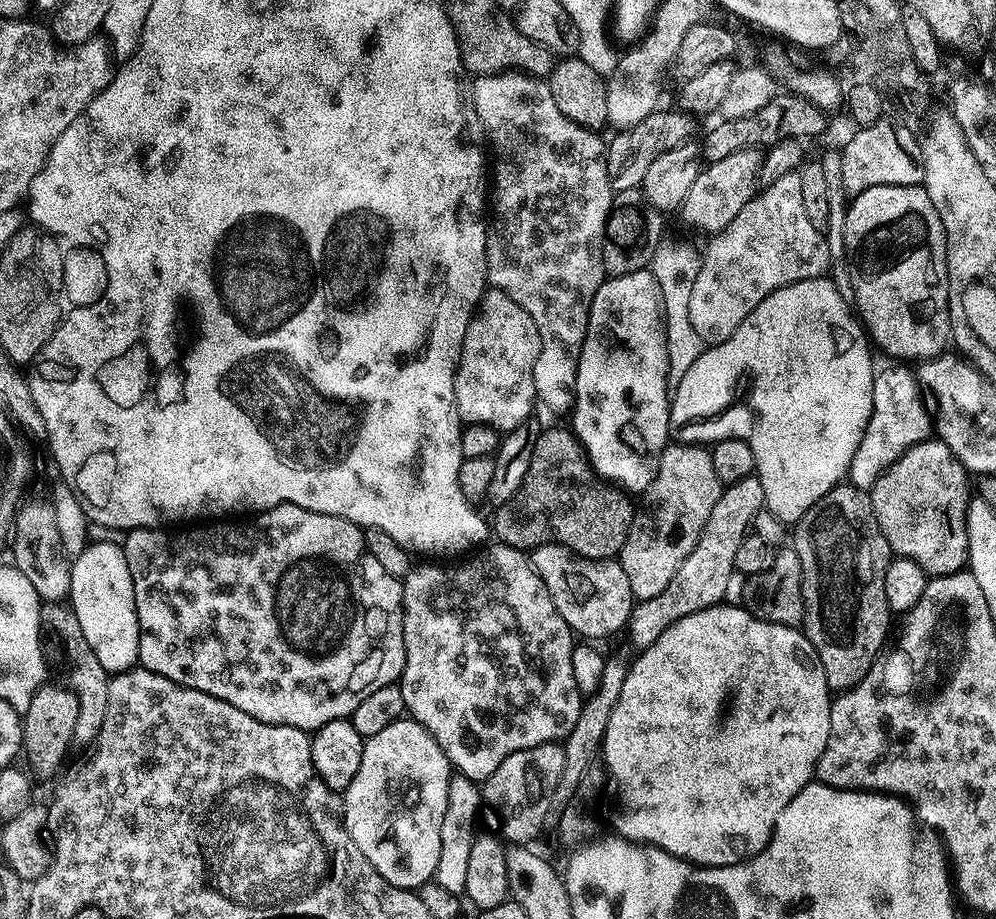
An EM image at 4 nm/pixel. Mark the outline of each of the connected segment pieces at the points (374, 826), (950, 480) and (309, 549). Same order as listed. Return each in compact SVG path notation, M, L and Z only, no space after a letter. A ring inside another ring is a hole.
M411 718L390 722L386 730L367 737L362 750L362 762L354 782L342 793L344 802L344 828L350 834L354 846L366 854L366 862L399 888L419 890L435 877L438 866L438 850L442 846L442 818L448 806L448 787L454 769L446 754L430 733Z
M929 438L902 453L870 489L876 521L893 553L918 562L918 566L922 566L922 570L927 572L929 577L954 574L967 565L966 514L970 499L968 479L969 473L960 465L950 446L946 446L938 438Z
M279 504L273 508L267 508L264 512L255 513L251 517L249 524L228 524L232 522L216 522L213 528L196 528L200 526L188 526L185 532L176 532L171 536L171 531L160 528L134 528L127 533L125 542L122 545L126 554L126 566L130 566L130 578L134 582L134 606L138 614L138 626L140 627L140 637L138 638L138 661L139 667L150 670L154 674L162 674L162 678L168 678L183 688L198 690L202 694L210 694L222 702L228 702L230 706L236 706L242 710L242 714L250 714L250 718L258 718L258 722L267 724L285 724L301 728L309 734L315 733L316 729L326 726L326 722L331 720L347 720L354 710L358 710L358 705L363 702L369 694L374 694L374 690L382 690L382 686L390 686L397 683L404 669L406 662L406 650L404 649L404 586L397 577L386 574L386 570L374 559L374 554L366 550L363 531L358 524L352 524L341 516L331 516L330 514L318 514L314 510L306 510L302 506L293 504Z

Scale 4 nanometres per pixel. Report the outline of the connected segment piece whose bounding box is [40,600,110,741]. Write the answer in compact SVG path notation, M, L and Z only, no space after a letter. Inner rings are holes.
M45 600L40 605L40 623L48 628L60 639L64 647L64 656L72 667L67 683L72 693L78 698L78 722L76 723L76 735L82 741L91 741L95 737L96 729L100 728L102 718L106 716L106 690L110 673L104 668L104 661L94 650L90 650L88 636L82 634L82 625L78 622L78 614L74 614L71 603L58 600Z

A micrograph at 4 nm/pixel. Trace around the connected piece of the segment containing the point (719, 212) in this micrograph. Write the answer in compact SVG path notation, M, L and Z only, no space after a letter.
M751 148L729 154L722 158L722 162L701 167L698 178L694 178L694 186L690 186L690 194L686 194L684 204L678 210L678 216L689 224L689 229L704 226L704 234L715 234L730 226L730 222L738 218L738 210L757 195L761 159L761 149Z

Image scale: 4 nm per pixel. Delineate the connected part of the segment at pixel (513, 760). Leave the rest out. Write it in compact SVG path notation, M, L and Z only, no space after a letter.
M563 743L543 744L542 746L530 746L530 750L518 750L518 754L510 754L494 774L490 774L482 784L482 800L500 815L500 824L504 827L502 836L509 845L528 846L540 836L540 831L544 828L544 823L548 820L548 811L554 808L558 782L564 773L566 766L566 754Z

